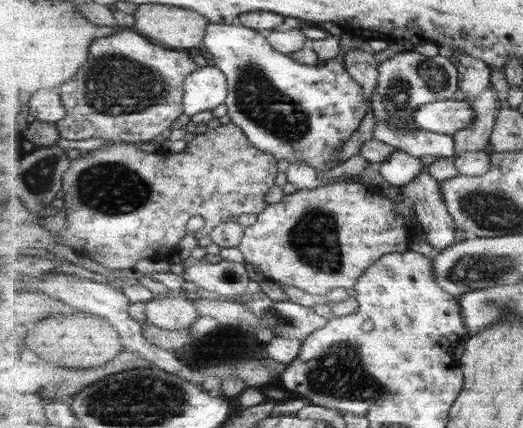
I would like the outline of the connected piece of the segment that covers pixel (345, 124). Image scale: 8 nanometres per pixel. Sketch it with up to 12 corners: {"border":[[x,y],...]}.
{"border":[[207,26],[249,142],[319,175],[368,116],[345,65],[307,66],[264,32]]}

